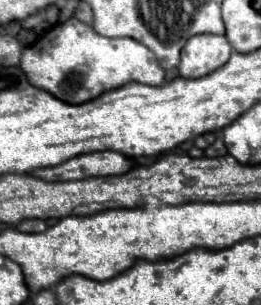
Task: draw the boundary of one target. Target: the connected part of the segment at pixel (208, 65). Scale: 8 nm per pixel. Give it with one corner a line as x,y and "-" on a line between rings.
215,34
193,36
189,38
187,46
181,52
179,76
201,78
205,74
211,74
229,60
231,52
233,50
225,36
215,36

